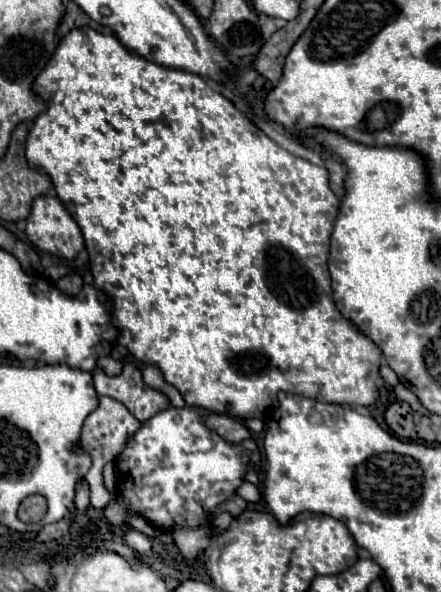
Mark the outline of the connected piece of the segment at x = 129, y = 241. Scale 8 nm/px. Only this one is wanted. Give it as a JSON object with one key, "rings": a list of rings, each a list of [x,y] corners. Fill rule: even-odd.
{"rings":[[[75,28],[61,40],[53,60],[37,76],[33,90],[47,102],[47,112],[35,120],[29,132],[25,148],[27,162],[33,170],[51,176],[57,196],[77,220],[89,252],[95,286],[109,292],[109,298],[113,300],[113,324],[121,328],[119,344],[127,346],[139,362],[159,366],[165,380],[181,392],[189,406],[229,414],[241,420],[265,418],[273,408],[277,408],[277,394],[281,390],[333,404],[371,406],[377,402],[377,380],[381,378],[379,368],[383,352],[373,340],[345,320],[333,302],[327,256],[329,232],[333,230],[333,216],[337,216],[339,200],[329,188],[327,168],[315,166],[281,148],[251,124],[223,94],[211,90],[201,76],[161,68],[127,50],[115,36],[103,36],[91,28]],[[53,102],[61,102],[61,108],[55,112],[51,110]]]}

